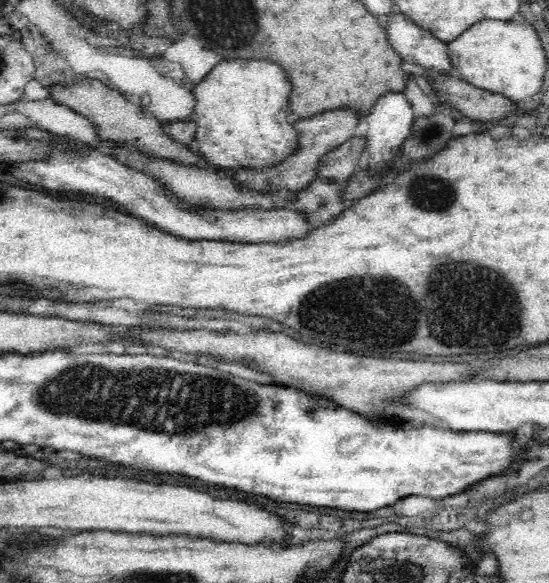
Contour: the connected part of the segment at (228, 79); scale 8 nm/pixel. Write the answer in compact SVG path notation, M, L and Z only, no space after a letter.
M222 59L208 75L204 75L199 83L194 85L194 95L195 95L195 106L193 109L193 116L184 117L184 119L175 119L170 121L165 121L163 123L164 131L180 143L189 145L193 139L197 139L199 145L199 152L203 153L203 156L211 161L213 165L222 165L223 167L240 167L242 165L246 166L264 166L272 165L278 161L282 161L284 157L288 157L288 154L292 153L297 147L297 131L294 129L293 124L290 125L286 121L286 115L290 113L290 93L292 93L292 83L286 75L286 71L274 63L274 61L266 61L266 59Z

